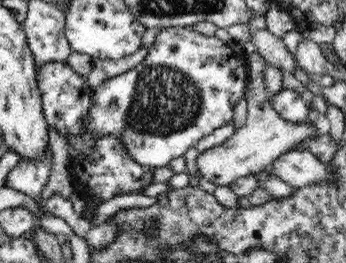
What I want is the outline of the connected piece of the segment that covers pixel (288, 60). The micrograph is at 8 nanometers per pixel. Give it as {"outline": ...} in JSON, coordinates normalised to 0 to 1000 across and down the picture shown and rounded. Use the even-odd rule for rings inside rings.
{"outline":[[[769,106],[737,114],[725,129],[725,152],[740,194],[777,247],[844,278],[853,262],[870,262],[864,232],[835,202],[815,148],[777,122]]]}

